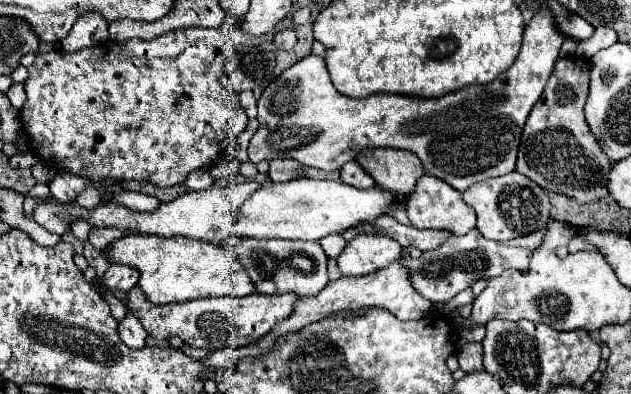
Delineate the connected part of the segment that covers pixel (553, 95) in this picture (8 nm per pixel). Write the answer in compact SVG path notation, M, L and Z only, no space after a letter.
M565 57L557 59L555 71L551 73L547 87L541 95L541 99L533 105L527 123L523 127L521 145L519 145L519 159L517 159L517 171L537 185L541 185L547 191L563 193L569 197L575 197L577 201L595 201L595 197L605 197L607 187L607 173L611 169L611 163L607 161L605 153L599 149L599 143L595 141L595 135L591 129L587 129L583 105L587 101L587 89L589 89L589 61L583 57Z

